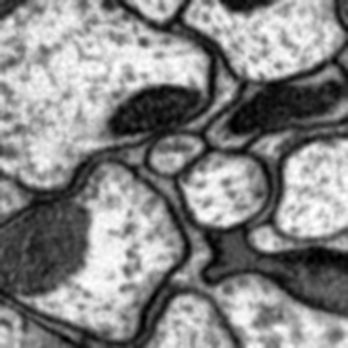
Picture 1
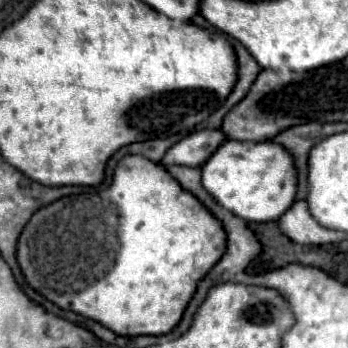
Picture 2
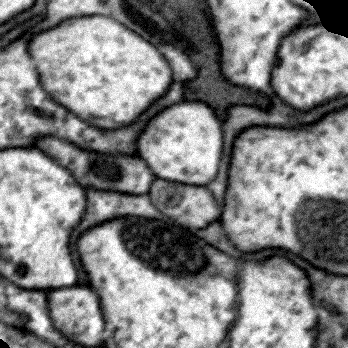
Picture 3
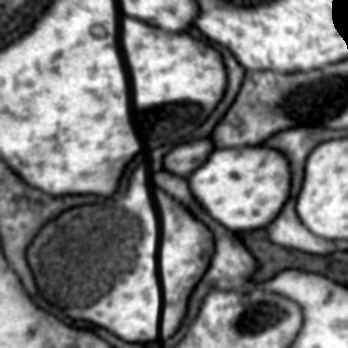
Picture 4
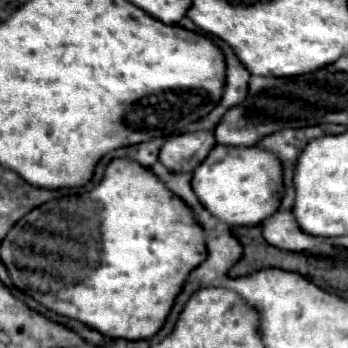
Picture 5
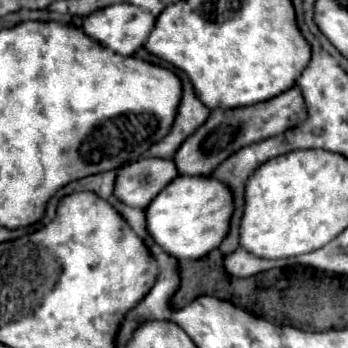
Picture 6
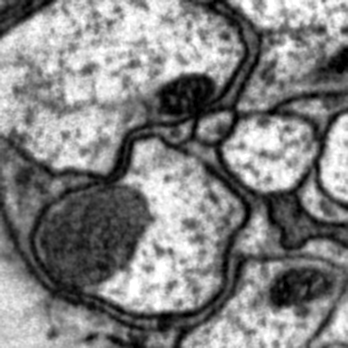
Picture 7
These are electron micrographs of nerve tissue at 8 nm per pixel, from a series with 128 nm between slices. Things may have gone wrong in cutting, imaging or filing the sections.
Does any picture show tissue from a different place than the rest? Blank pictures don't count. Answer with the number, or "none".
none

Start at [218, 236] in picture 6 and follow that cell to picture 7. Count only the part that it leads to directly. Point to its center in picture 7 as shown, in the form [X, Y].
[269, 155]

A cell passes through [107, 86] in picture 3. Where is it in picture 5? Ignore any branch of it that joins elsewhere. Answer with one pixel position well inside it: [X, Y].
[346, 184]

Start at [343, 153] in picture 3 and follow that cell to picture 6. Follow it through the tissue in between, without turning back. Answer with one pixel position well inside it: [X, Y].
[106, 269]

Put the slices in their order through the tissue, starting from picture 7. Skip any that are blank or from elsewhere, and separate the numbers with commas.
7, 4, 2, 5, 1, 6, 3

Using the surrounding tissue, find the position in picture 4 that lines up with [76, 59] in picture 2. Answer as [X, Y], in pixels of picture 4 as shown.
[75, 70]

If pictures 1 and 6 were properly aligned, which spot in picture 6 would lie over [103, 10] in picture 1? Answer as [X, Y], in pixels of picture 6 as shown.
[73, 38]

